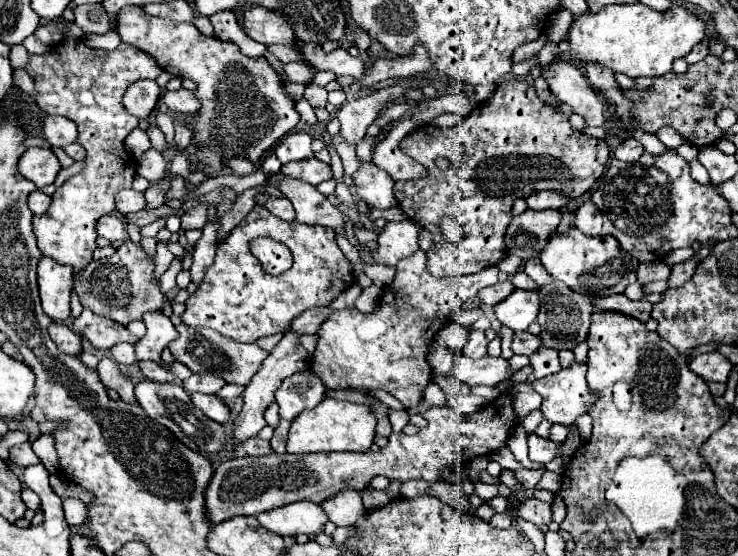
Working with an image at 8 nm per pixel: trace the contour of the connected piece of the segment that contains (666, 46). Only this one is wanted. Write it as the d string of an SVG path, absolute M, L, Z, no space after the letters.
M640 2L636 4L620 4L620 6L604 6L596 14L580 16L570 28L570 54L580 62L600 62L614 72L624 72L628 78L640 76L662 76L672 70L672 62L676 58L684 58L698 42L704 40L704 22L686 10L682 4L674 4L666 12L652 10Z

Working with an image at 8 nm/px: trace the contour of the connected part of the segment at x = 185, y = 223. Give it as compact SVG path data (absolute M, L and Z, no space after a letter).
M196 204L192 206L190 210L186 210L182 214L182 230L190 230L190 228L204 228L206 224L206 208L202 204Z

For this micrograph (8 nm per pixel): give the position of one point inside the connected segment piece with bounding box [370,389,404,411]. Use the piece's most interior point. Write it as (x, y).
(394, 404)

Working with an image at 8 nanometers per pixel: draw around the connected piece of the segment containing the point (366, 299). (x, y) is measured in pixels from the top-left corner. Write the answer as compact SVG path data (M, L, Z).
M368 286L368 288L362 288L360 296L356 298L354 306L360 310L360 312L372 312L380 300L380 294L382 290L376 288L376 286Z

